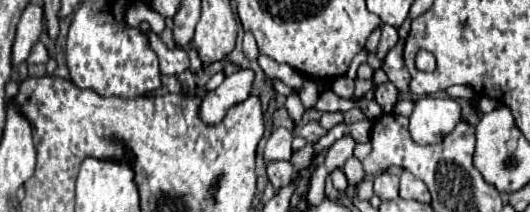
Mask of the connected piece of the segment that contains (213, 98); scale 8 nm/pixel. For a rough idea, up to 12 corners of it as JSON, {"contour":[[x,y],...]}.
{"contour":[[239,69],[203,97],[201,119],[219,123],[249,97],[253,69]]}

